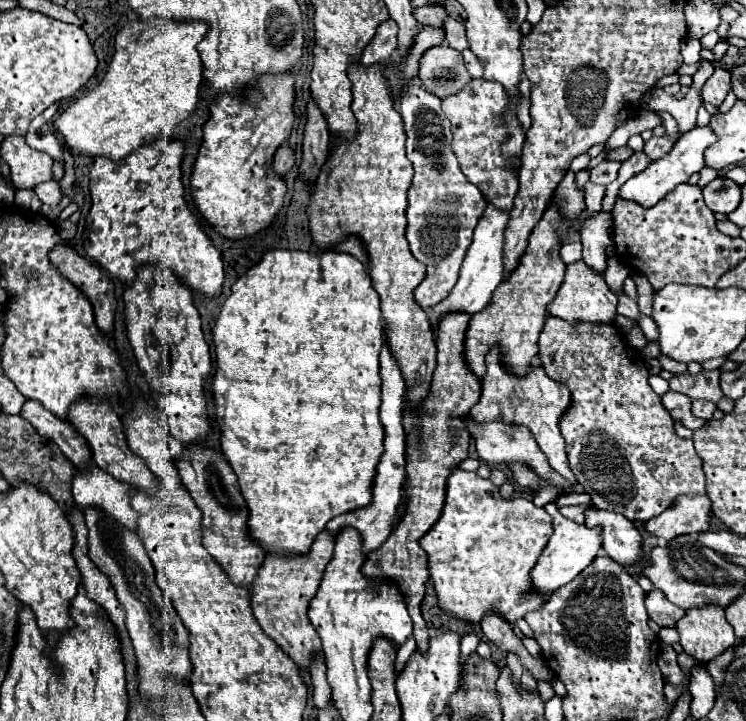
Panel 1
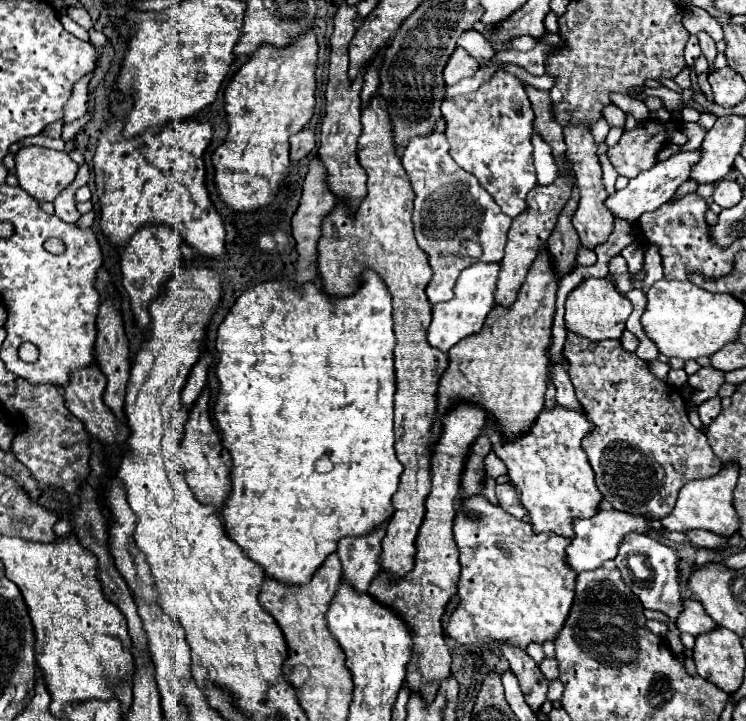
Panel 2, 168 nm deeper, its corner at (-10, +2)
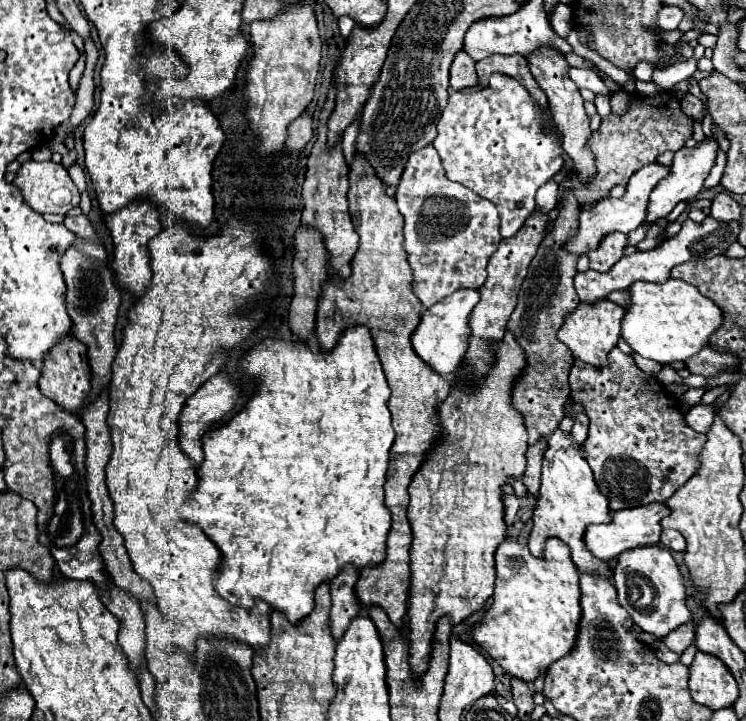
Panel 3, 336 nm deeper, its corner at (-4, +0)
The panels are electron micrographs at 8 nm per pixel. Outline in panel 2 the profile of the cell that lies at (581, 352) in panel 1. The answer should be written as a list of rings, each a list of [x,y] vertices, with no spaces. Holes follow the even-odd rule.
[[[568,332],[564,356],[568,360],[568,374],[576,388],[576,396],[592,424],[592,432],[582,440],[582,448],[596,474],[596,484],[604,494],[604,500],[608,500],[616,510],[662,520],[672,512],[684,484],[696,478],[710,478],[722,470],[722,462],[712,452],[704,430],[690,424],[686,402],[674,400],[674,388],[668,386],[668,382],[658,380],[648,370],[648,364],[634,352],[626,352],[620,340],[602,340],[592,344],[590,340]]]

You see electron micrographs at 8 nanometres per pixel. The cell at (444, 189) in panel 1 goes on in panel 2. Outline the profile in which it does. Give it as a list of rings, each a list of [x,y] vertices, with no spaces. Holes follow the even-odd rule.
[[[438,124],[436,132],[426,138],[416,138],[402,156],[402,166],[414,190],[412,224],[418,246],[428,254],[434,270],[426,294],[432,304],[452,298],[452,288],[460,272],[476,262],[500,262],[504,256],[506,234],[512,218],[508,218],[480,182],[464,172],[448,154],[444,140],[444,126]]]

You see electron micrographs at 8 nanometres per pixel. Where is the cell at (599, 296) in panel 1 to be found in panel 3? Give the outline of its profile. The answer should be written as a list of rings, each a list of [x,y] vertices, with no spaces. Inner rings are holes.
[[[598,300],[594,306],[586,306],[586,302],[580,302],[576,310],[566,314],[566,324],[558,330],[558,340],[564,342],[572,354],[592,366],[604,366],[608,352],[616,346],[620,338],[620,322],[624,318],[624,308],[610,302],[610,300]]]

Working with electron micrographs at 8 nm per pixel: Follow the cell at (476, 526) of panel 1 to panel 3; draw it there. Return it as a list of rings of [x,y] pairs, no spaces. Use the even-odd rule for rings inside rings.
[[[504,538],[496,550],[492,604],[480,622],[468,628],[472,644],[490,654],[510,676],[524,682],[536,680],[542,668],[546,670],[574,646],[580,620],[578,576],[578,568],[562,540],[548,538],[544,556],[534,558],[526,544]]]

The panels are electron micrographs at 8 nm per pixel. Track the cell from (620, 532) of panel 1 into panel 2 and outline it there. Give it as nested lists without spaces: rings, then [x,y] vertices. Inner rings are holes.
[[[632,534],[626,536],[624,542],[620,544],[620,552],[614,558],[618,570],[622,572],[622,580],[626,582],[626,586],[632,590],[632,594],[642,602],[644,608],[648,610],[658,610],[662,614],[668,616],[668,624],[674,624],[676,618],[680,616],[680,612],[684,610],[684,598],[682,598],[682,586],[680,586],[680,570],[678,570],[678,556],[674,554],[672,548],[664,546],[662,542],[650,538],[648,534]],[[630,556],[640,556],[640,560],[644,562],[646,568],[650,568],[648,578],[642,578],[642,574],[638,576],[632,568],[630,568]]]

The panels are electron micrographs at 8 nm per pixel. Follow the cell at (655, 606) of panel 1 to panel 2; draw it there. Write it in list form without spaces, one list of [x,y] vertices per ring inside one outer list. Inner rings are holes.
[[[696,598],[684,602],[684,612],[680,614],[680,620],[676,620],[676,626],[678,626],[682,632],[688,632],[688,634],[692,634],[692,636],[708,634],[708,632],[712,632],[712,630],[718,628],[718,626],[714,624],[714,620],[706,614],[702,602],[696,600]]]

